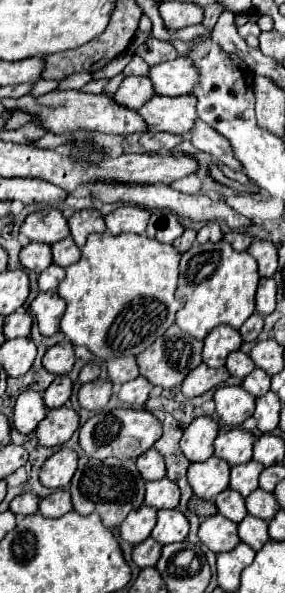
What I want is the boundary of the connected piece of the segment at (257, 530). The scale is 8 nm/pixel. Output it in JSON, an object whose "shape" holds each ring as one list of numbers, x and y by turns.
{"shape":[[247,515,241,523,239,523,239,537,243,543,247,543,249,547,253,547,255,551,259,551,267,541,269,541,269,533,267,533,267,521,257,519]]}

